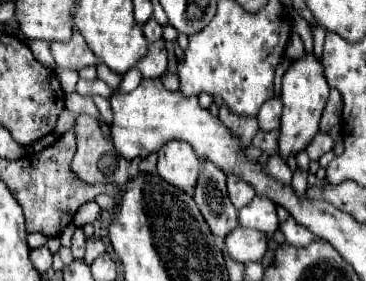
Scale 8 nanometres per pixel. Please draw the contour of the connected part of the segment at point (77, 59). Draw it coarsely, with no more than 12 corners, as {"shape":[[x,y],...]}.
{"shape":[[85,38],[51,42],[55,64],[69,70],[97,66]]}

